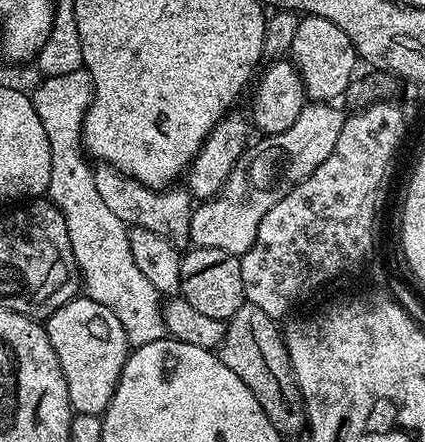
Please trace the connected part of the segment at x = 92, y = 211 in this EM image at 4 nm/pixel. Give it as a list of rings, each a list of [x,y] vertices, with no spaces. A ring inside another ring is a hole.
[[[80,69],[73,73],[48,75],[40,80],[35,91],[30,92],[30,97],[33,109],[37,109],[37,117],[41,117],[45,137],[49,137],[51,168],[47,195],[61,213],[61,217],[65,217],[65,229],[69,233],[69,245],[73,249],[75,263],[79,266],[82,290],[86,298],[97,301],[97,305],[105,305],[105,309],[109,309],[109,313],[113,313],[113,317],[121,321],[121,329],[125,329],[128,344],[132,348],[141,349],[149,345],[149,341],[164,338],[167,335],[167,327],[163,323],[159,291],[153,289],[151,282],[141,274],[137,261],[133,261],[129,227],[104,204],[104,199],[97,193],[94,170],[83,150],[83,122],[87,119],[87,110],[93,97],[91,74],[85,69]]]

